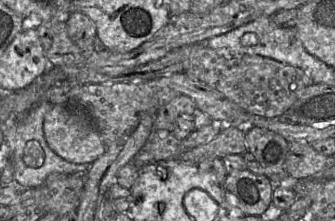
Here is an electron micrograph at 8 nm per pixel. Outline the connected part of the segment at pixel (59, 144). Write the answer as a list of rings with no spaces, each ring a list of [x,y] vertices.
[[[67,104],[52,105],[45,114],[43,131],[48,146],[57,155],[73,163],[90,165],[106,150],[99,132],[89,117],[82,110],[71,108]]]

